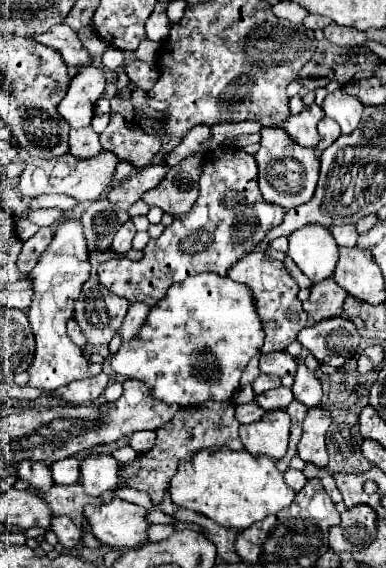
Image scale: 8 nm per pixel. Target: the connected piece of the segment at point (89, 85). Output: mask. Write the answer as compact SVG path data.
M89 66L89 70L79 70L71 80L65 98L59 102L57 112L69 122L71 128L89 126L93 118L93 108L105 90L105 74L101 68Z

